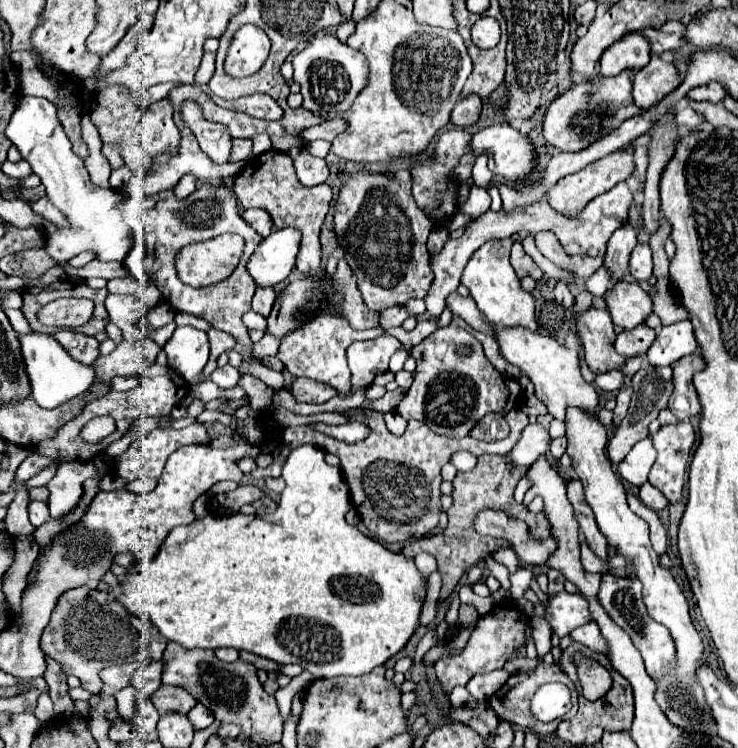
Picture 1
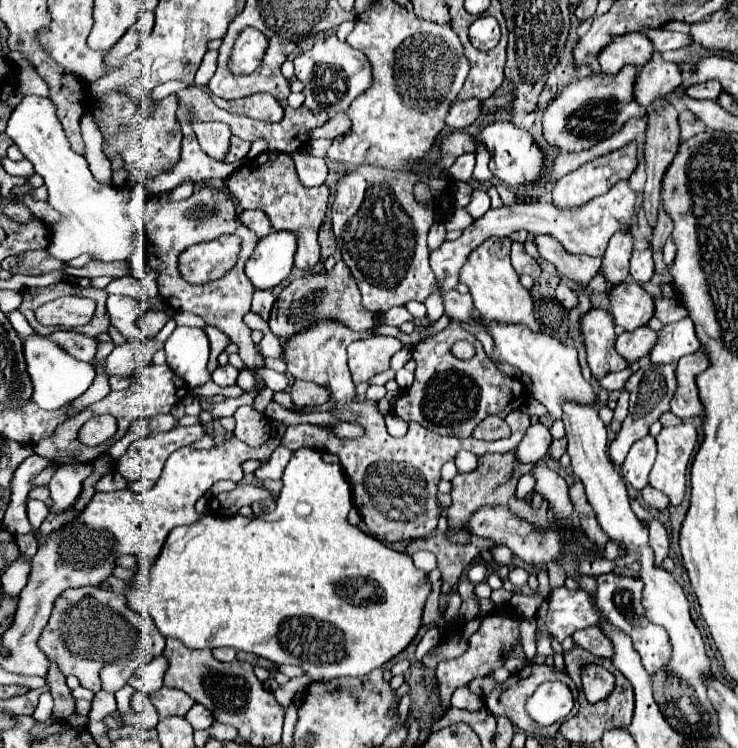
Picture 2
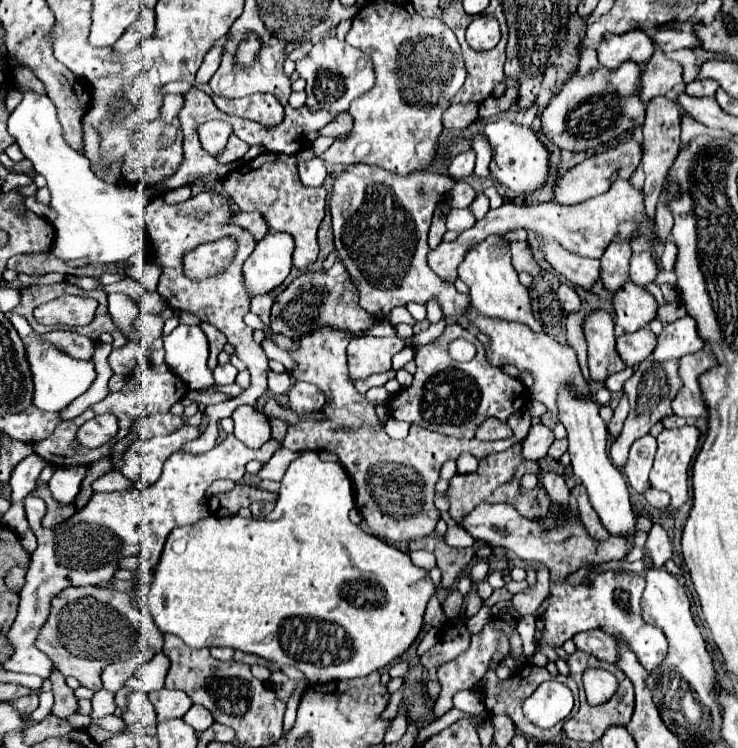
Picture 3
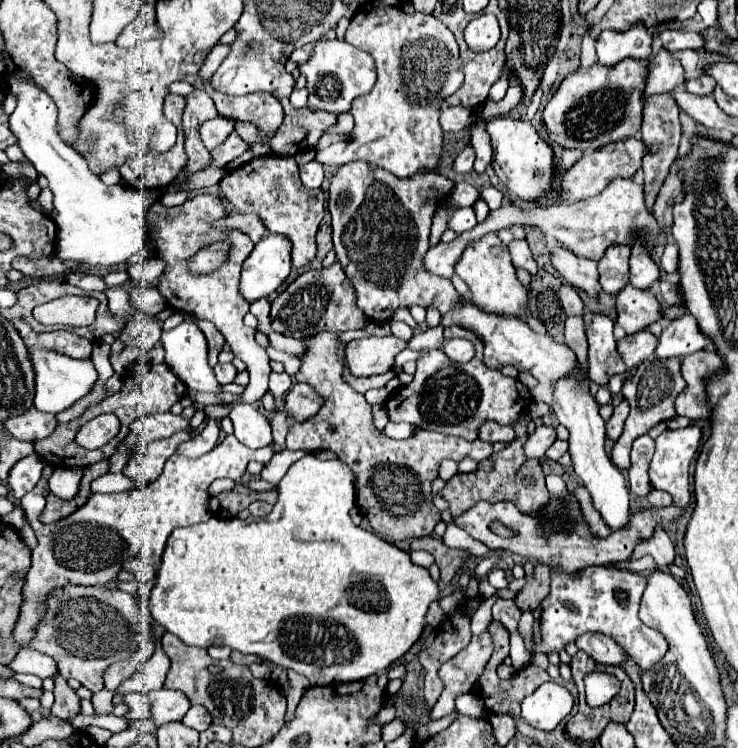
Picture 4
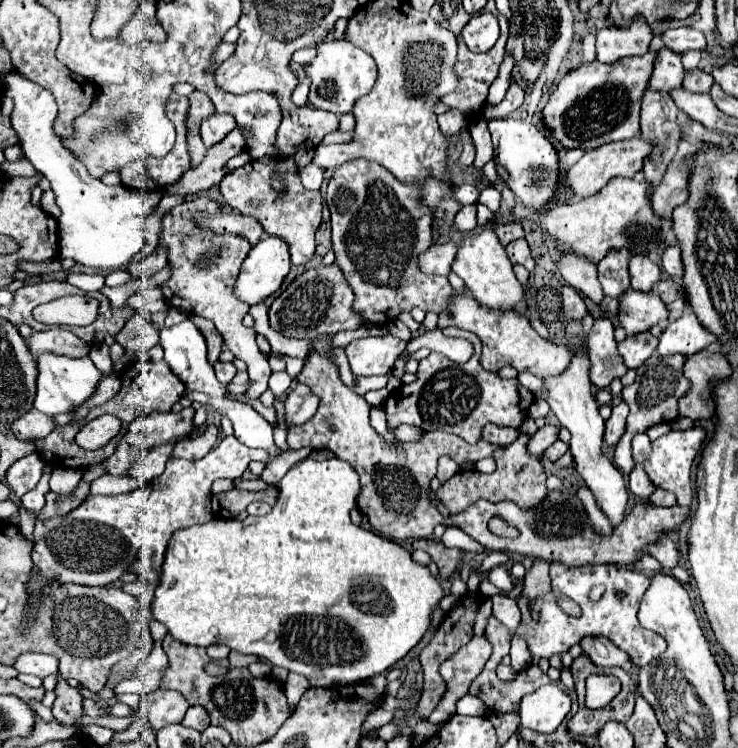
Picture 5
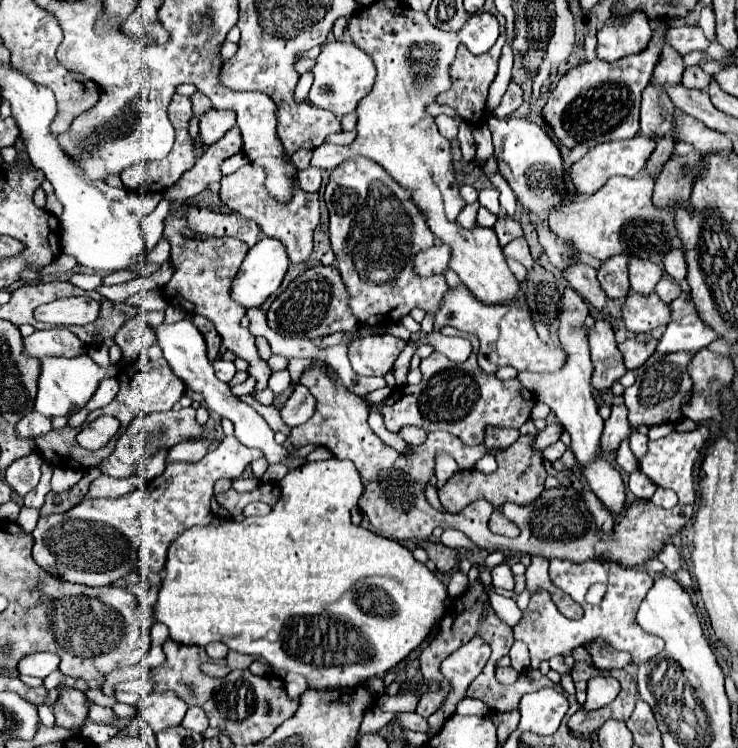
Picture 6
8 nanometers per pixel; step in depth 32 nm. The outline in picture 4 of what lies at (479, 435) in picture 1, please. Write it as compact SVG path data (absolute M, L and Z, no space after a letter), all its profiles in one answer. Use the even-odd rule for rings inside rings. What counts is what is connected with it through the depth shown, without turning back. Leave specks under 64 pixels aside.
M488 420L488 424L482 424L478 438L486 442L510 442L514 438L514 430L510 426L502 426Z

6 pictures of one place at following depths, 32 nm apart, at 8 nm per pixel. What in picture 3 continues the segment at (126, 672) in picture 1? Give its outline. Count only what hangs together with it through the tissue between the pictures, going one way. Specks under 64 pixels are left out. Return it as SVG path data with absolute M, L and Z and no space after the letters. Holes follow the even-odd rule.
M114 662L102 672L102 686L108 692L116 692L124 686L124 682L134 674L136 664L134 662Z

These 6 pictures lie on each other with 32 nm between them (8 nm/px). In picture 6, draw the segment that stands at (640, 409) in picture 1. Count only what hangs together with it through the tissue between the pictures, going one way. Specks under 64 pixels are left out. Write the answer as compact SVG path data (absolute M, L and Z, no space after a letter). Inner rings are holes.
M654 352L644 366L636 370L634 386L624 390L624 400L630 410L628 422L632 430L640 426L654 426L654 424L674 424L682 418L680 406L684 400L690 398L692 380L686 372L686 364L692 358L688 352L674 352L674 354L658 354ZM624 440L624 442L620 444L620 448L616 450L616 464L618 464L622 470L626 470L628 474L630 474L630 472L634 472L634 470L638 468L638 462L636 462L636 458L634 458L632 450L630 450L628 440Z

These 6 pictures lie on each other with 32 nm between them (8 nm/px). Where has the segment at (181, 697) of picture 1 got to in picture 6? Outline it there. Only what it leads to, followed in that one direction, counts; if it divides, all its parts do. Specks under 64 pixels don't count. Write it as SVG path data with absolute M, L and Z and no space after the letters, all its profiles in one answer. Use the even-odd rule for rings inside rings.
M152 692L138 706L138 714L154 732L162 732L170 726L178 726L186 714L188 706L174 692ZM140 708L142 714L140 714Z

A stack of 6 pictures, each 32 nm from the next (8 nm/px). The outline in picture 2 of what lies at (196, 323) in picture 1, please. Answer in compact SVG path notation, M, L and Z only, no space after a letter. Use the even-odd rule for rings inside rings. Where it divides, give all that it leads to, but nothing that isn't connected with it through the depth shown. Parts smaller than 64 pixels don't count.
M177 312L174 315L174 319L177 326L184 325L204 329L204 327L207 325L202 318L190 312Z

